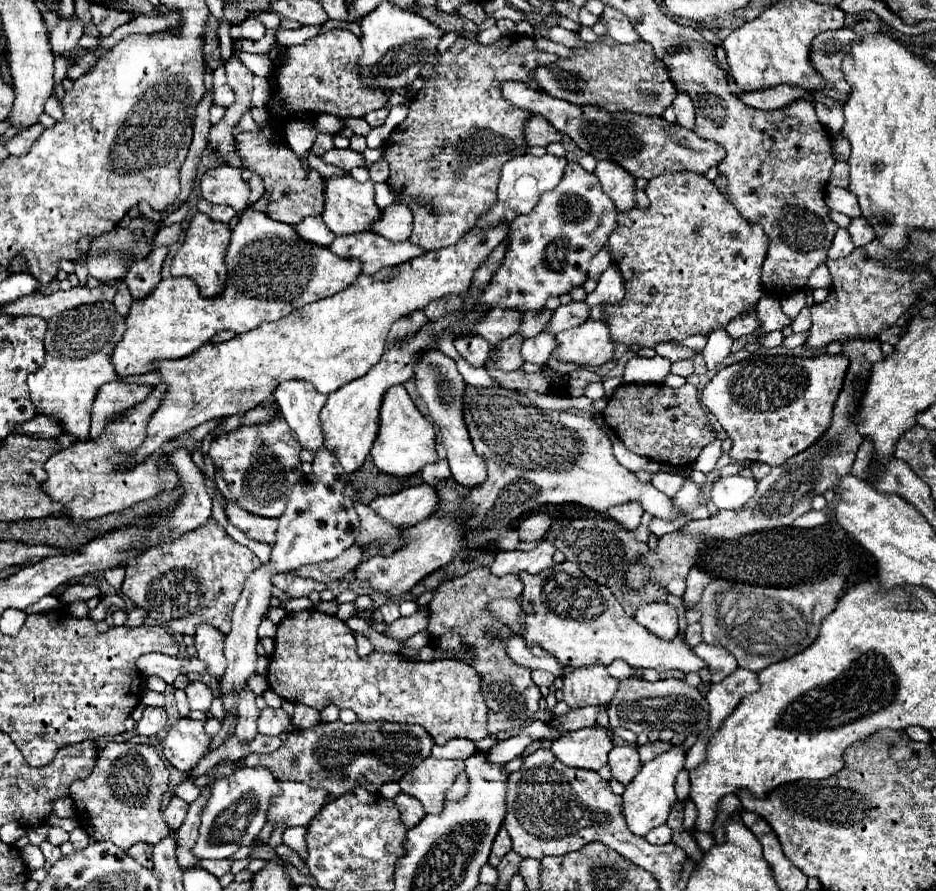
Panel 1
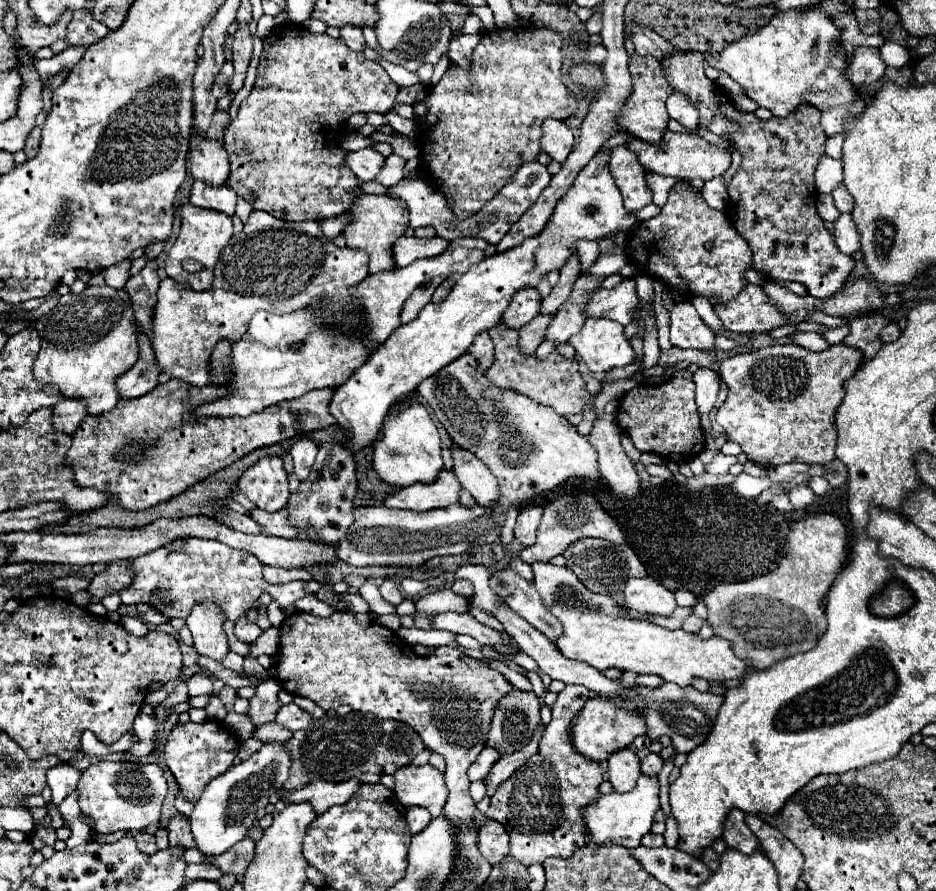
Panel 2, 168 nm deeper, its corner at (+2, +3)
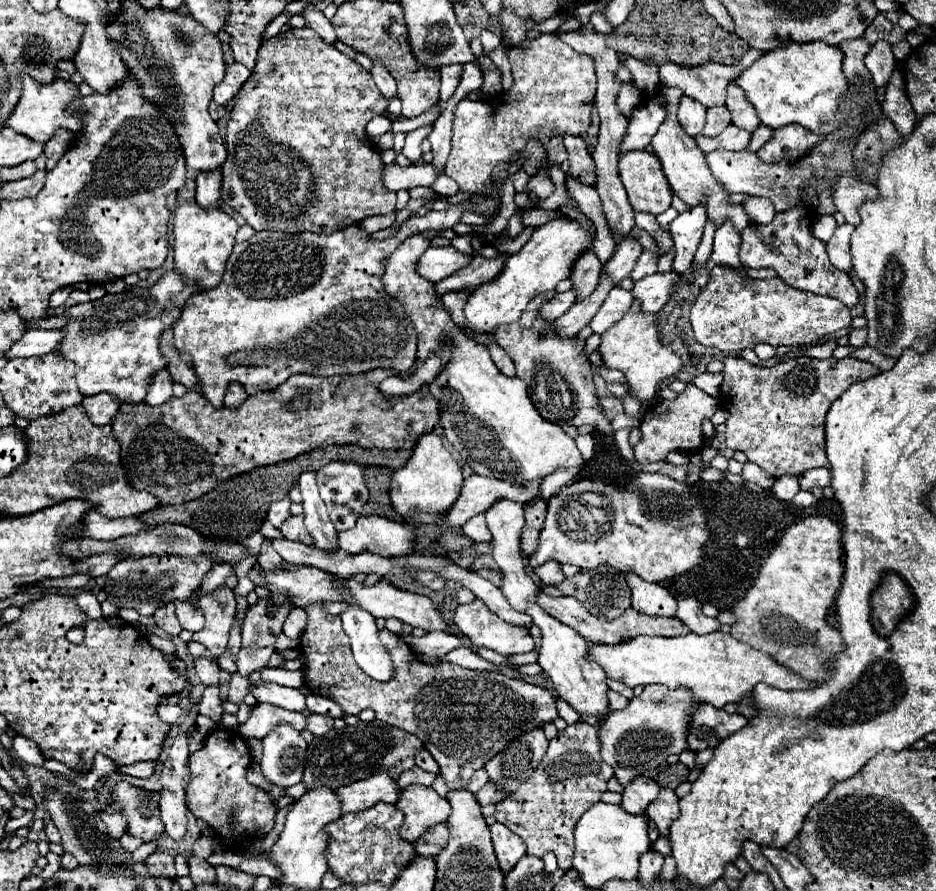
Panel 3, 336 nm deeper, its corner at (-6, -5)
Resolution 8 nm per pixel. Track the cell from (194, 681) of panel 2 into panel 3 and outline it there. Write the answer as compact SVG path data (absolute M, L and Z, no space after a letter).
M200 657L196 659L196 675L200 677L200 681L210 687L210 685L220 685L220 667L216 665L214 659L210 657Z

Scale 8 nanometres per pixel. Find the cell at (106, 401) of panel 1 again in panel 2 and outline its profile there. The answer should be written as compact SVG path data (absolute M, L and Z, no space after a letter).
M140 331L140 347L144 349L140 353L138 363L116 379L118 391L124 399L142 397L158 385L160 369L156 369L156 361L152 361L152 347L150 347L150 341L144 339L142 331Z

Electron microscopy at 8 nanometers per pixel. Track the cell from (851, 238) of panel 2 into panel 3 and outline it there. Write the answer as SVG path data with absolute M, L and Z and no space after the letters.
M840 225L834 233L834 237L828 241L828 257L830 263L836 265L836 269L850 271L852 269L852 255L850 255L850 235L854 227L852 225Z

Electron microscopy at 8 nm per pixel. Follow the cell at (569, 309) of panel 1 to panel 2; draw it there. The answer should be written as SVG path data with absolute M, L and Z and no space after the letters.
M630 277L614 289L598 289L588 303L588 317L606 317L618 321L620 325L628 325L632 321L632 313L638 309L638 303L636 281Z

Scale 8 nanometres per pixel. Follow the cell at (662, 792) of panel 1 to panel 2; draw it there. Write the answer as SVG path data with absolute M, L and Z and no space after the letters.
M640 775L636 787L628 793L610 793L610 795L600 795L596 801L586 805L584 809L584 827L590 835L590 843L594 845L604 845L604 843L614 843L622 845L628 849L634 849L640 845L640 839L650 831L652 827L652 817L660 809L658 801L658 779L656 777L644 777Z

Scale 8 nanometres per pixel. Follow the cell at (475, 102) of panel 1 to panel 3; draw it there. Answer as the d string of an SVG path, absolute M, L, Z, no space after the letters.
M542 33L526 43L526 47L510 47L508 59L512 65L514 83L508 91L494 95L492 99L462 99L454 111L454 129L452 129L452 151L450 151L450 177L460 185L460 191L482 195L484 189L492 185L492 169L498 163L512 161L514 155L526 149L530 139L538 139L546 149L546 165L538 167L538 173L530 177L526 189L530 193L538 193L542 199L550 197L554 185L548 177L548 167L562 163L566 159L566 147L562 143L564 135L584 135L590 127L590 113L596 95L596 71L594 61L588 55L578 55L572 47L568 47L560 37Z

